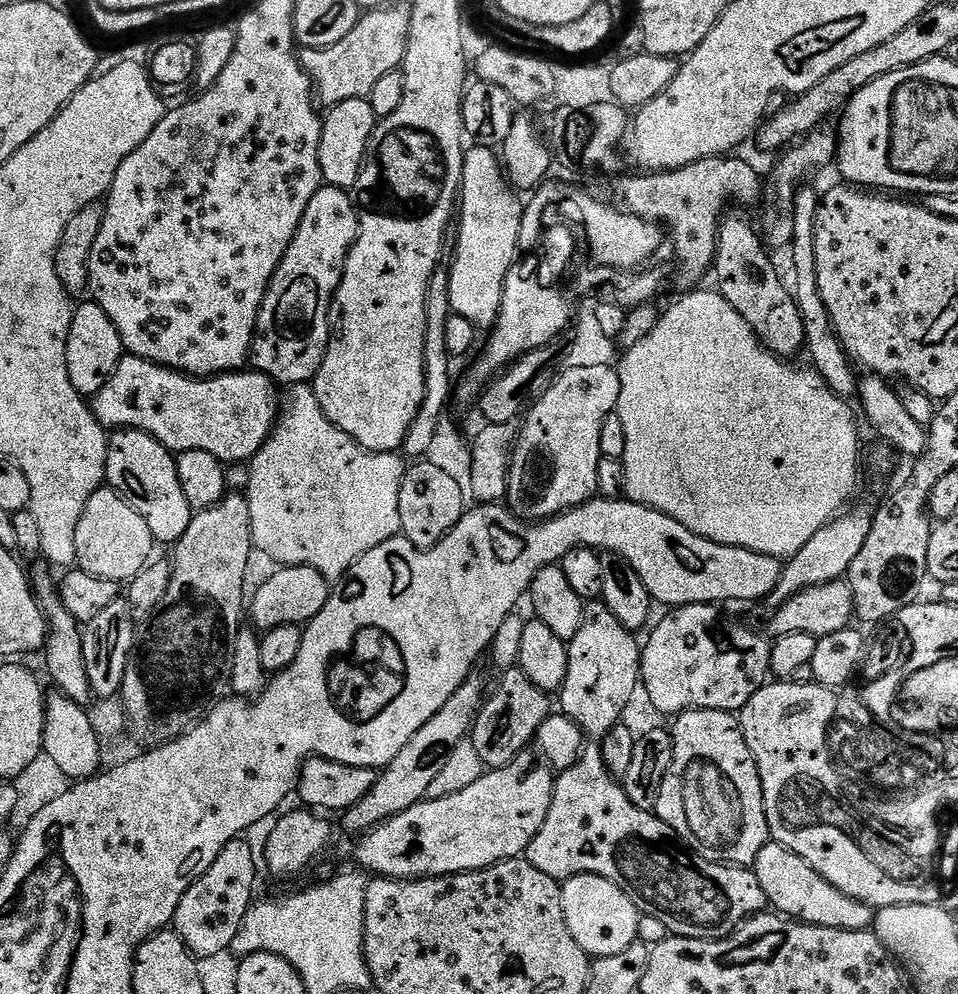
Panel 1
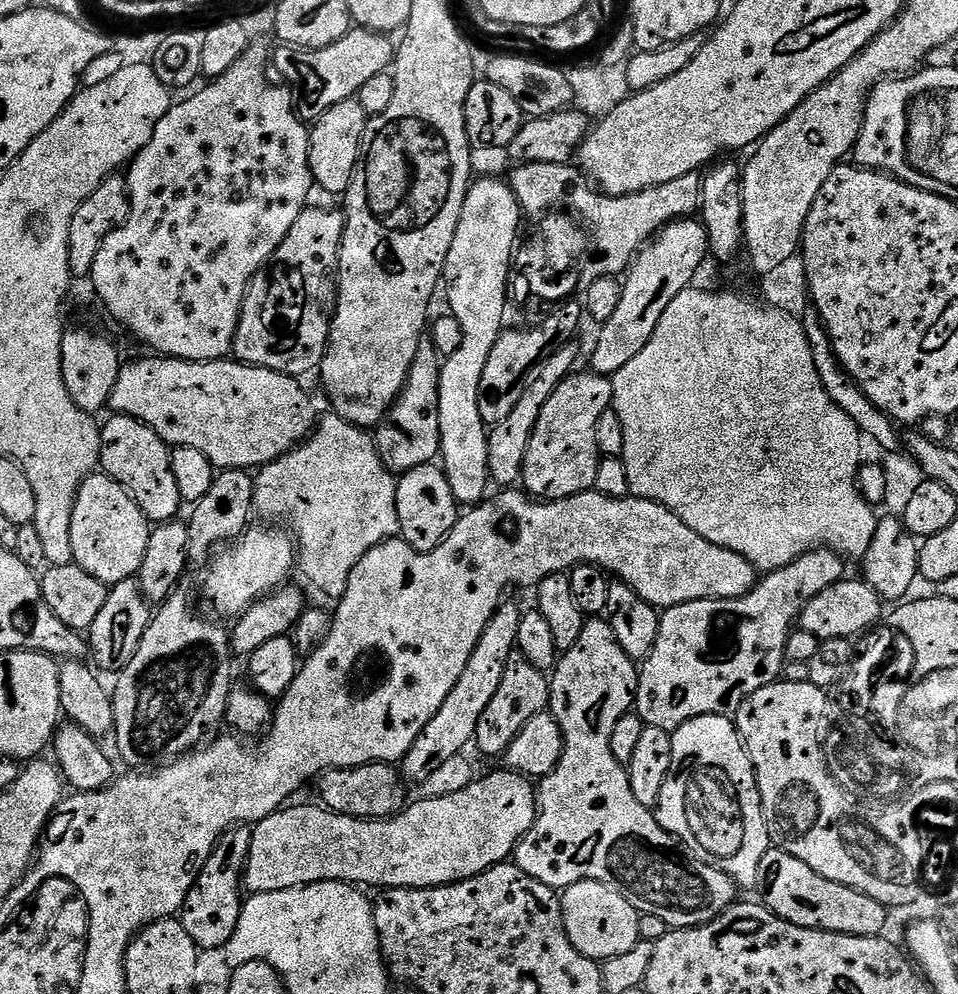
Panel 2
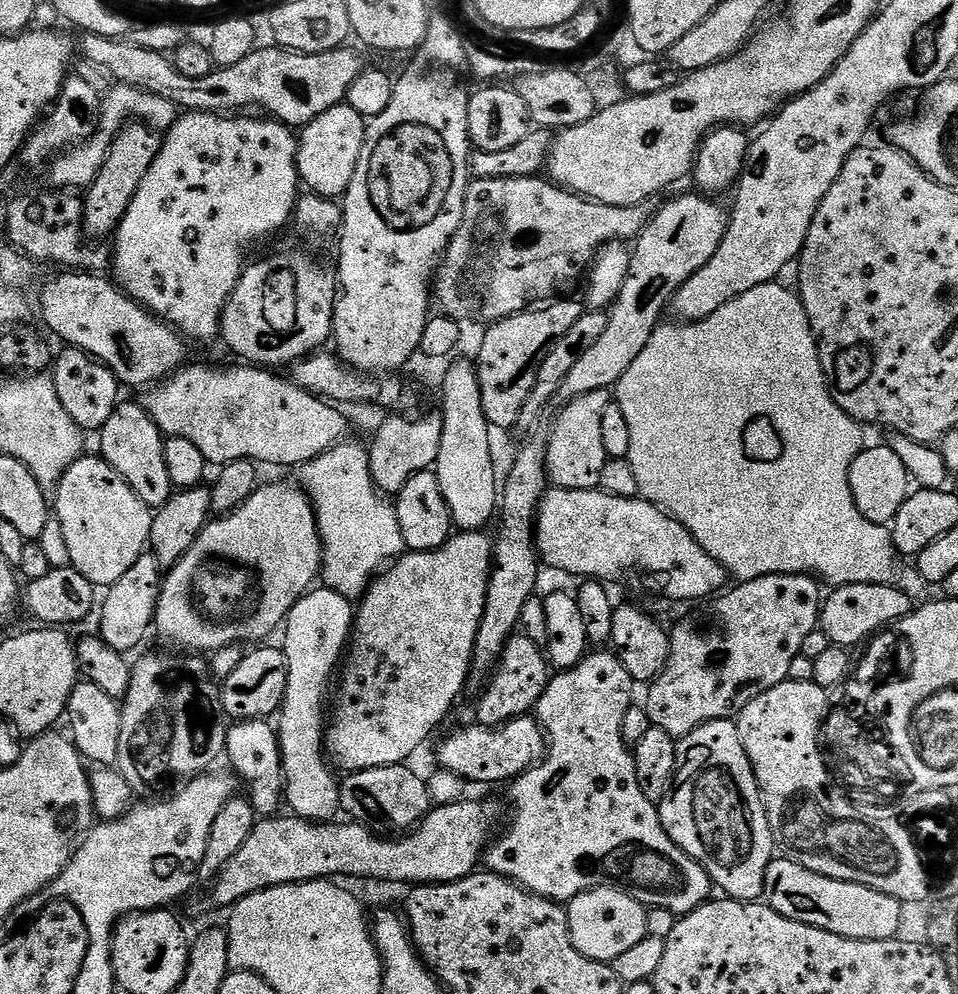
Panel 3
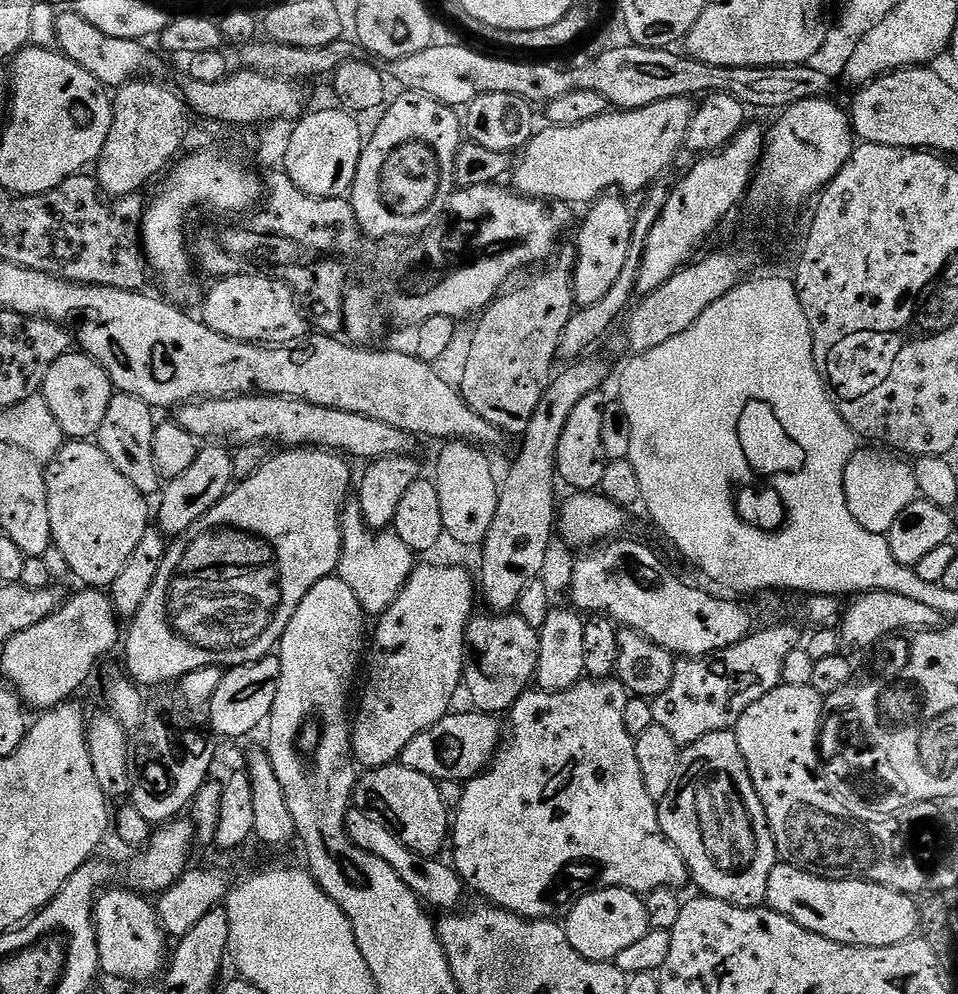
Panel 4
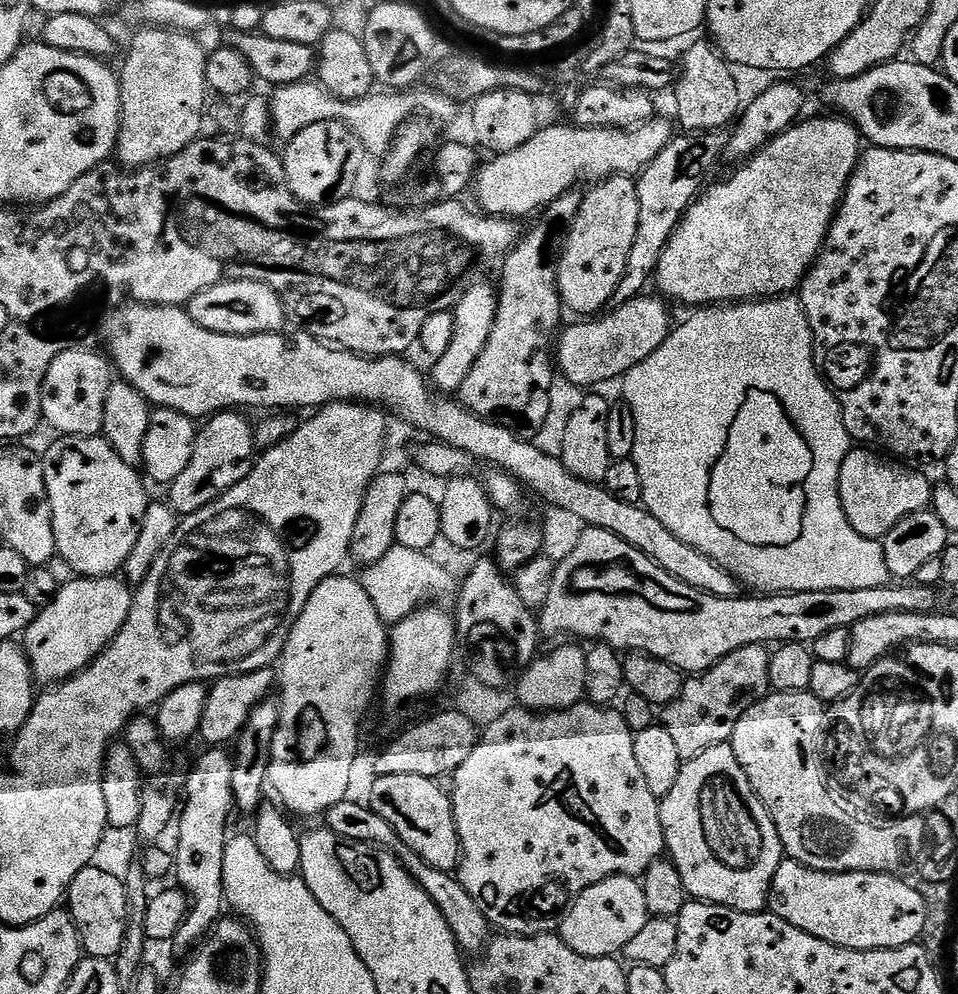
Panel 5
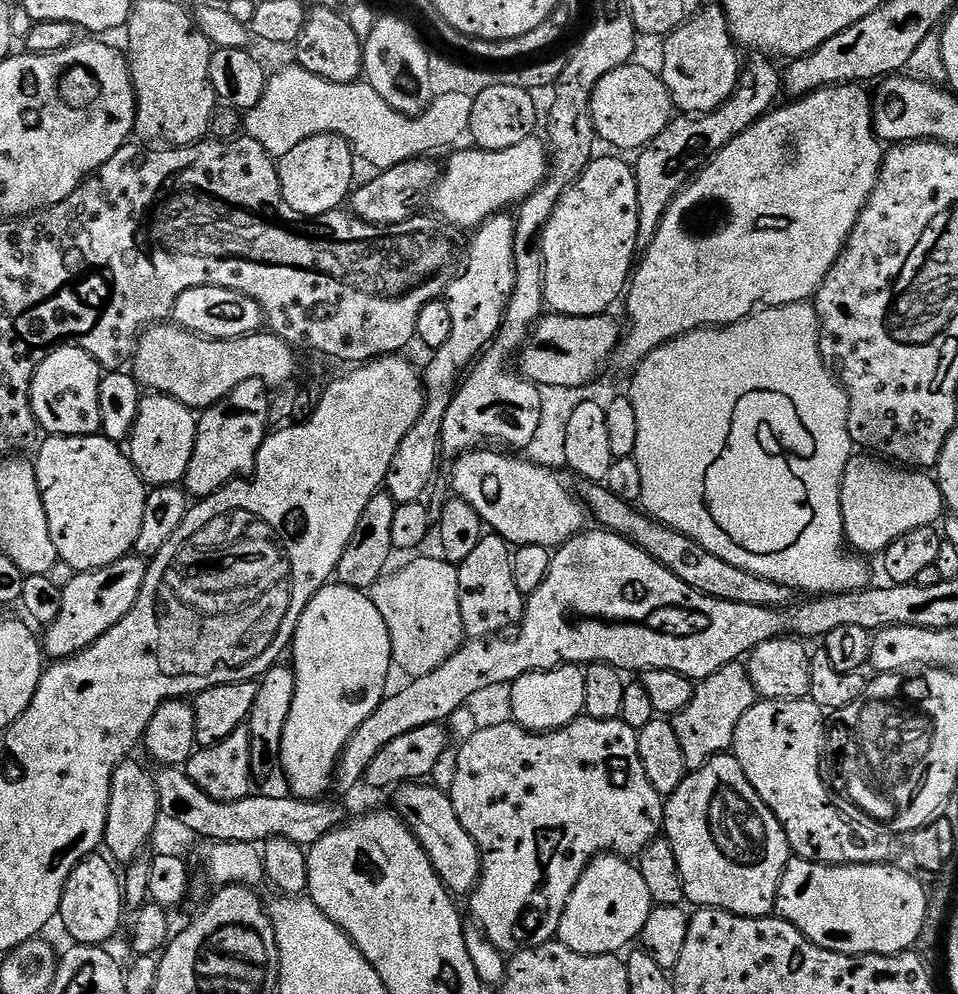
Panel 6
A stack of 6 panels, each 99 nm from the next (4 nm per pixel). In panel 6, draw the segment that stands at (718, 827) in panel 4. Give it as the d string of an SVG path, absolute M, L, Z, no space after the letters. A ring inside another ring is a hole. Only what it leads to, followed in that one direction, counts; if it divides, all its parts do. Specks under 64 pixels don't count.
M735 755L716 756L701 768L689 771L684 781L667 797L663 835L674 846L678 870L684 883L684 899L692 906L721 908L736 916L768 918L776 911L776 895L790 859L788 839L774 814L758 798Z

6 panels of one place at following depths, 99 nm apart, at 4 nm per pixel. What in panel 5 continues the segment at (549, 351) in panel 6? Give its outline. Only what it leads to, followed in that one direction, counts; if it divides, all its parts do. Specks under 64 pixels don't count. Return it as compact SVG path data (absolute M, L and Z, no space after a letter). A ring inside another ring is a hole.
M641 294L634 297L630 302L615 305L611 310L605 311L603 314L597 315L595 318L584 318L580 324L572 324L563 329L559 333L558 339L554 344L554 352L558 358L558 372L565 376L572 384L577 384L580 388L588 388L584 390L592 390L595 384L604 384L607 380L619 381L628 375L628 372L642 362L646 362L646 358L650 358L650 354L654 354L654 350L658 350L658 346L662 346L662 342L666 342L666 338L672 333L674 327L674 319L668 313L669 305L665 303L659 295Z

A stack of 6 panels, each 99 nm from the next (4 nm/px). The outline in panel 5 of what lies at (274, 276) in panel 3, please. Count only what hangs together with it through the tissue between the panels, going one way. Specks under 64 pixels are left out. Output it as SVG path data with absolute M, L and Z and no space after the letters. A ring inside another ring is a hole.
M228 280L224 284L206 288L188 303L186 310L190 314L190 318L194 318L194 322L198 322L198 326L202 326L206 330L214 330L218 334L257 336L258 334L270 334L271 332L280 334L285 331L286 313L279 294L270 286L253 280Z

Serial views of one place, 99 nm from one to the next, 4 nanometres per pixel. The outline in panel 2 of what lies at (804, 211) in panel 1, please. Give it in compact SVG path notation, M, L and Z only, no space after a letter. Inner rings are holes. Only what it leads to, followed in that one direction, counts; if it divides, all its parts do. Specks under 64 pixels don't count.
M809 308L800 319L803 326L803 332L806 334L807 341L810 342L810 350L814 357L814 366L818 370L819 380L823 388L830 394L831 400L839 406L846 414L849 414L852 421L860 428L861 433L871 434L878 441L883 453L899 453L902 448L902 436L899 436L899 429L895 426L891 417L888 417L879 408L874 406L866 398L859 385L851 381L851 377L843 368L833 350L832 340L825 331L820 316L814 308Z

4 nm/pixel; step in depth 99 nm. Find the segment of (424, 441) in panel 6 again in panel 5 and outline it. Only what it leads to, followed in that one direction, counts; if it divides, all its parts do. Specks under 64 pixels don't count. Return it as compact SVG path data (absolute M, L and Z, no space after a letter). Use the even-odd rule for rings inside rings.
M473 283L473 288L465 287L461 291L460 298L456 302L452 317L454 318L454 338L450 341L450 346L446 349L446 354L435 357L430 372L430 380L435 391L441 394L459 393L462 382L466 382L466 374L478 362L478 354L486 346L486 338L490 338L490 330L494 330L494 318L498 310L498 292L495 287L488 284Z

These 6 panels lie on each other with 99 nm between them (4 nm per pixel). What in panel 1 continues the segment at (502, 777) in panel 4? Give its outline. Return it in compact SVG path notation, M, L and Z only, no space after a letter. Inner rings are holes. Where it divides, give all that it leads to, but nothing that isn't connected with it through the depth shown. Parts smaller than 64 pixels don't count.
M588 602L584 605L582 626L578 634L574 634L568 645L568 673L566 682L558 693L558 708L563 715L570 717L581 730L589 737L603 738L615 724L621 723L624 711L632 700L632 695L638 692L640 679L641 641L610 614L610 610L603 602ZM588 742L584 745L584 751L580 754L579 764L575 764L570 770L559 773L555 777L556 789L552 795L552 805L550 806L550 814L546 814L546 822L542 826L542 830L538 830L538 834L530 842L526 859L528 859L538 870L542 870L542 874L553 876L555 880L569 880L571 876L581 876L582 874L590 874L591 876L601 876L610 882L614 882L614 886L618 886L631 900L636 901L641 909L647 910L658 918L662 918L662 922L668 924L669 933L673 936L685 936L686 938L694 938L695 940L718 940L722 936L727 936L730 929L739 924L742 920L747 920L753 914L760 914L765 911L766 901L764 899L764 891L762 886L758 886L758 878L755 871L749 870L744 866L729 866L714 860L705 860L703 856L696 854L691 860L688 857L689 849L674 835L671 828L666 827L660 821L660 817L642 810L638 806L634 806L634 802L630 802L630 798L624 793L624 785L617 777L609 772L604 765L604 759L600 753L599 743Z

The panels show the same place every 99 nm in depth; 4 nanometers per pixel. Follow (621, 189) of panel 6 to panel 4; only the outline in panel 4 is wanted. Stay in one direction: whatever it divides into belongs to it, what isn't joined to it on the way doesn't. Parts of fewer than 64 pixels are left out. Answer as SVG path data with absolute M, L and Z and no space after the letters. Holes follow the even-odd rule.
M605 194L587 209L588 217L576 236L576 264L572 274L572 285L577 305L581 308L599 302L610 286L622 274L622 266L626 266L626 254L630 254L632 241L633 209L628 209L621 197L616 194Z

